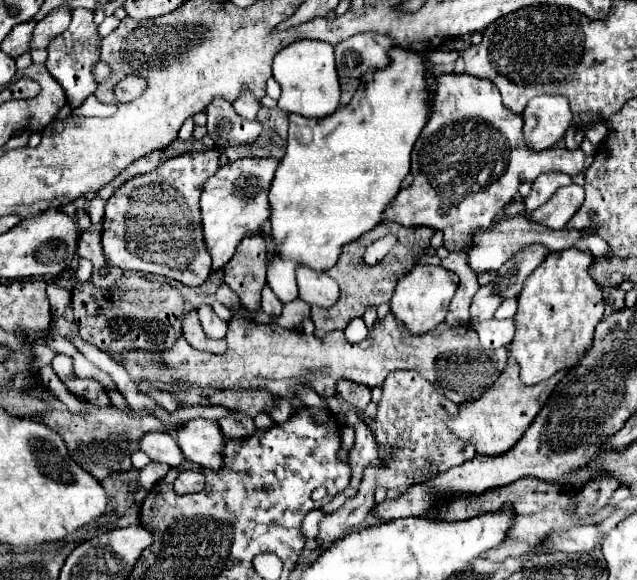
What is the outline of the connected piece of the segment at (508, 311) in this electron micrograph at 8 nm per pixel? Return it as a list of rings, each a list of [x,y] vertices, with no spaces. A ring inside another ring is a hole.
[[[512,298],[512,300],[504,300],[504,302],[500,304],[500,308],[496,310],[494,318],[502,320],[502,318],[512,318],[514,314],[516,314],[516,300]]]

